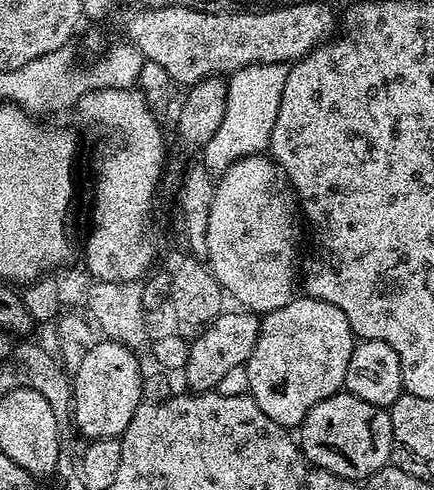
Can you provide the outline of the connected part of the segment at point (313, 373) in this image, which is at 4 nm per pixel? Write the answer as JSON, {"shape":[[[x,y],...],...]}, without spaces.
{"shape":[[[296,296],[288,305],[273,310],[260,320],[259,338],[246,364],[249,395],[257,407],[261,407],[261,411],[265,411],[265,415],[269,415],[269,419],[278,425],[298,427],[302,425],[305,415],[317,407],[317,403],[329,399],[344,388],[349,359],[356,344],[357,338],[349,327],[349,319],[345,319],[337,307],[318,301],[316,297]]]}

